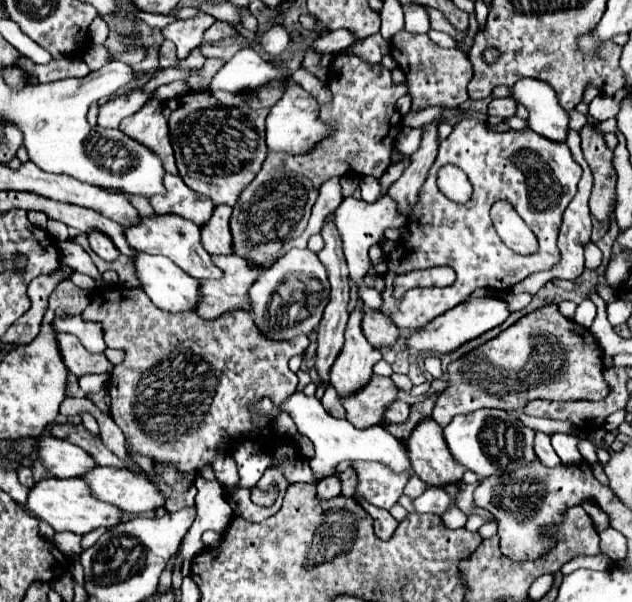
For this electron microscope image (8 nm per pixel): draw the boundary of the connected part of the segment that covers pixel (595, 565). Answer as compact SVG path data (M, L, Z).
M600 553L600 555L596 555L596 557L576 557L576 559L572 559L572 561L568 561L562 569L560 569L560 573L562 575L568 575L568 573L572 573L572 571L576 571L576 569L594 569L594 571L604 571L604 569L608 569L610 567L610 559L608 559L608 555L604 555L604 553Z

